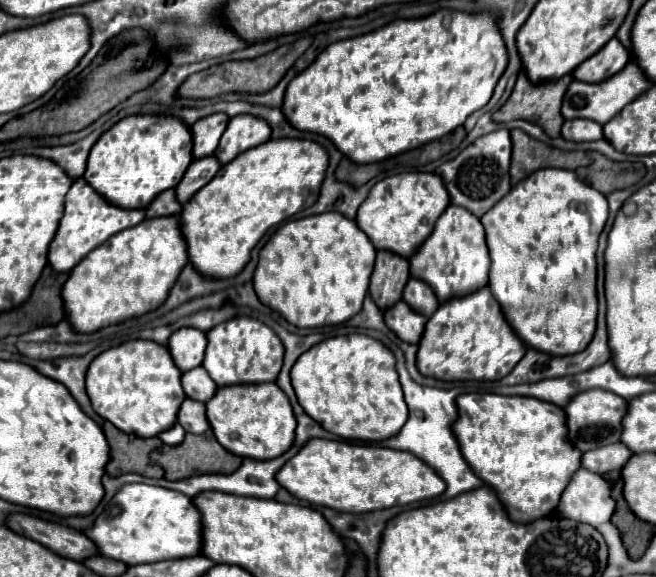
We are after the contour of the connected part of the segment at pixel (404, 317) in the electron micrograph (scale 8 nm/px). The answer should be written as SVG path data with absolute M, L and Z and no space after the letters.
M397 301L397 305L385 309L383 313L387 327L407 343L419 343L423 327L427 317L421 317L417 311L413 311L405 301Z

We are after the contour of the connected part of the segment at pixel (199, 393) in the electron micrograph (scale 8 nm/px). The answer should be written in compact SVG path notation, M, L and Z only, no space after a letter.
M195 367L183 373L181 377L181 385L187 397L193 397L195 401L209 401L217 389L217 385L213 383L213 379L205 373L203 367Z

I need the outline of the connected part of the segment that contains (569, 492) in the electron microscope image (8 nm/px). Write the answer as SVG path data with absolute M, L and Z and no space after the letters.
M577 469L559 499L557 515L593 527L607 523L615 511L615 501L609 491L611 487L601 475Z

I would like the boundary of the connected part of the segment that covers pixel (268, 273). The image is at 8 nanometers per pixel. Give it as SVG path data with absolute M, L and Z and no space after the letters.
M319 213L281 225L259 253L259 263L253 273L253 285L263 305L279 311L295 327L337 325L361 311L373 271L375 247L353 219L341 213Z

